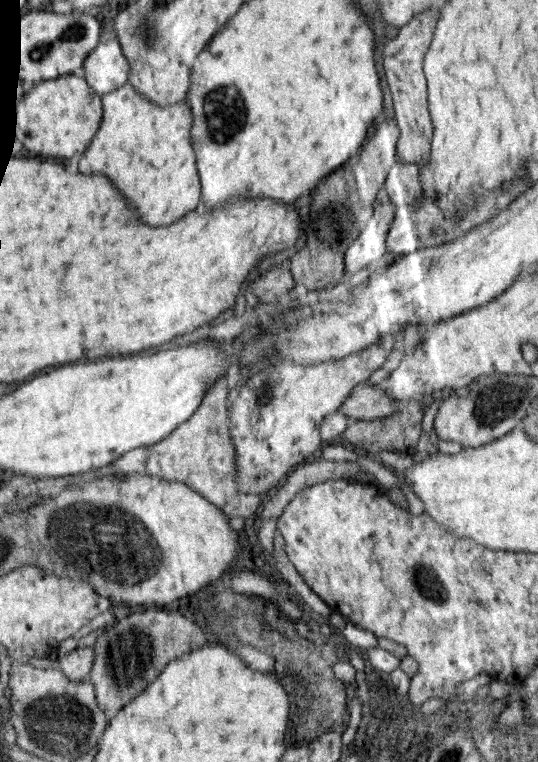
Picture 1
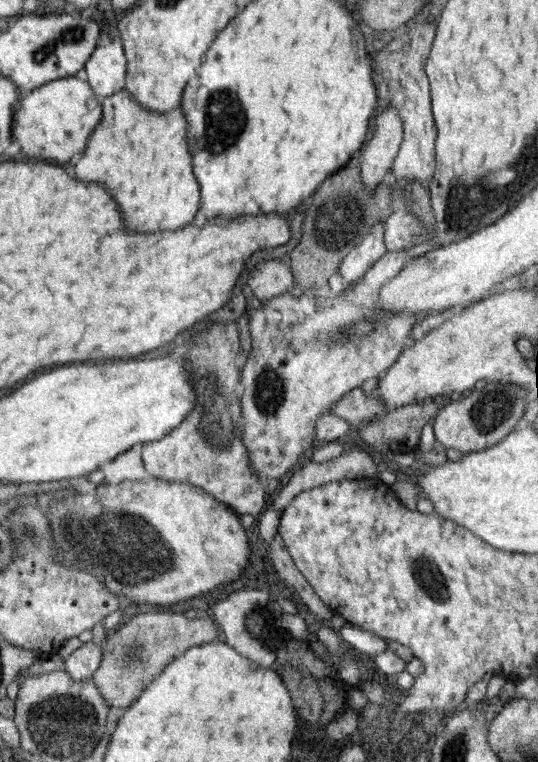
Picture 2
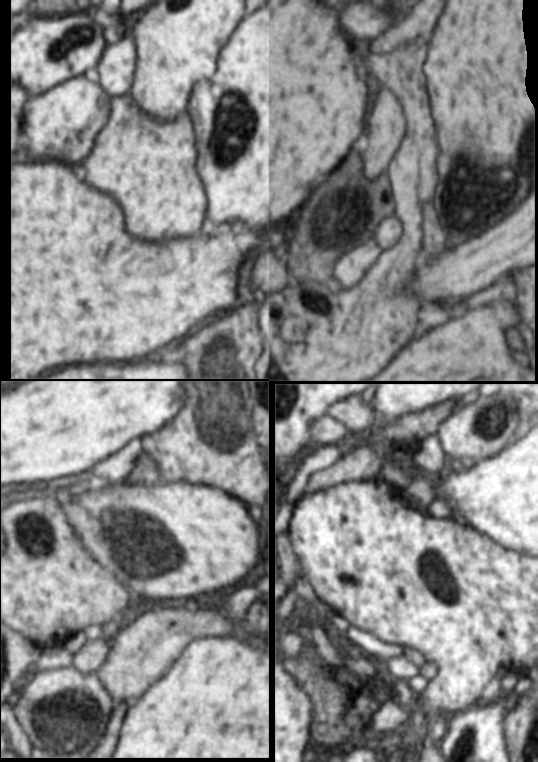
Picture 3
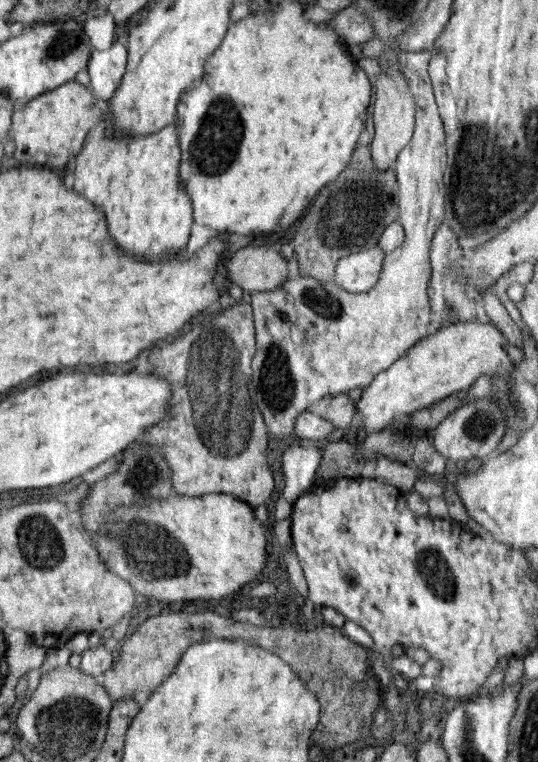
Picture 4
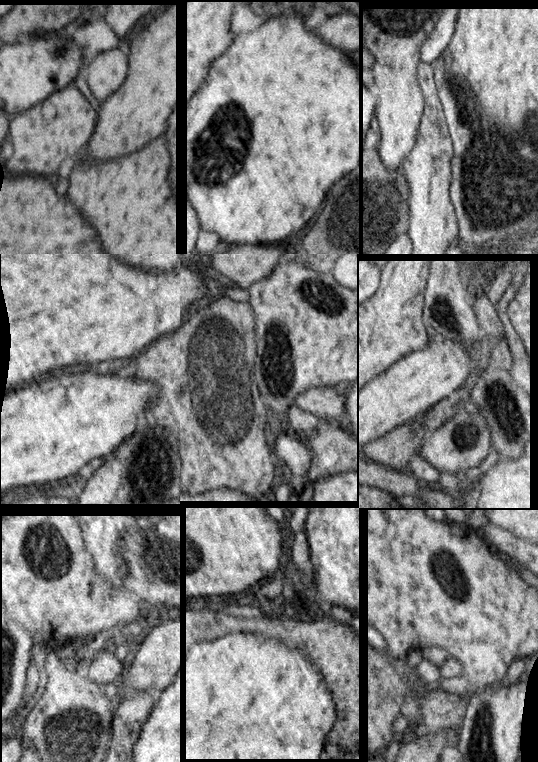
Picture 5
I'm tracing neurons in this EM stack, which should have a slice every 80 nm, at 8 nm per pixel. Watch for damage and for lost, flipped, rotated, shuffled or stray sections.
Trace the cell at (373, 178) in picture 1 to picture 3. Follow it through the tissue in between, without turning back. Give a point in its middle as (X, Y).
(388, 122)

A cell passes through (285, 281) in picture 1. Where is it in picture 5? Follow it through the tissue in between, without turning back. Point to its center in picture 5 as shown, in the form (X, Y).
(248, 259)

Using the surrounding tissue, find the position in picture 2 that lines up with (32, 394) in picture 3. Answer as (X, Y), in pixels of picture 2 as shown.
(31, 399)

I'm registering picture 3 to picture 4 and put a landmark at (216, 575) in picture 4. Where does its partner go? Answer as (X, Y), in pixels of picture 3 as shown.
(217, 570)

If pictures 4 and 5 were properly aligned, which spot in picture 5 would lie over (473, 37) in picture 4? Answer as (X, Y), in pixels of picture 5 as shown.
(477, 45)

